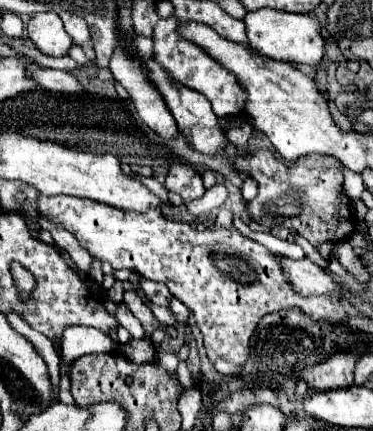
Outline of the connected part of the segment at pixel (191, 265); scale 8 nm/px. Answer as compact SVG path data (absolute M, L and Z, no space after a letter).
M41 195L37 209L51 223L71 231L91 257L109 261L113 269L135 269L145 279L165 283L171 295L185 303L195 317L211 361L227 357L243 365L249 359L249 337L257 327L257 319L271 311L299 307L309 319L331 325L341 325L347 319L339 297L301 299L293 295L293 289L277 267L277 257L267 247L243 237L235 227L197 231L189 223L167 219L155 207L139 213L71 195Z

